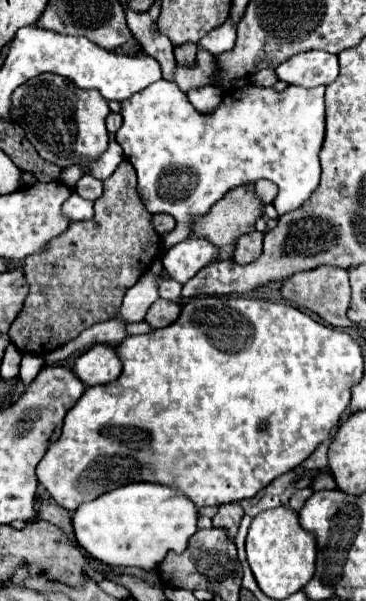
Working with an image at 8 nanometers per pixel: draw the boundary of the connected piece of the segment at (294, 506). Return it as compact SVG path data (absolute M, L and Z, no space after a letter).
M306 487L306 489L300 489L300 491L296 491L292 497L290 497L290 501L288 501L288 507L292 509L292 511L300 511L302 509L302 505L304 505L304 501L308 499L312 495L312 489L310 487Z

